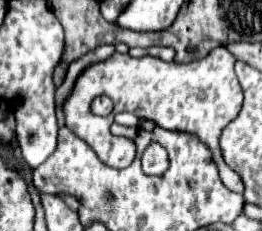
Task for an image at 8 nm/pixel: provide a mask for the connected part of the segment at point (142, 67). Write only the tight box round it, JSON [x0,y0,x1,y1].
[64,46,244,192]

